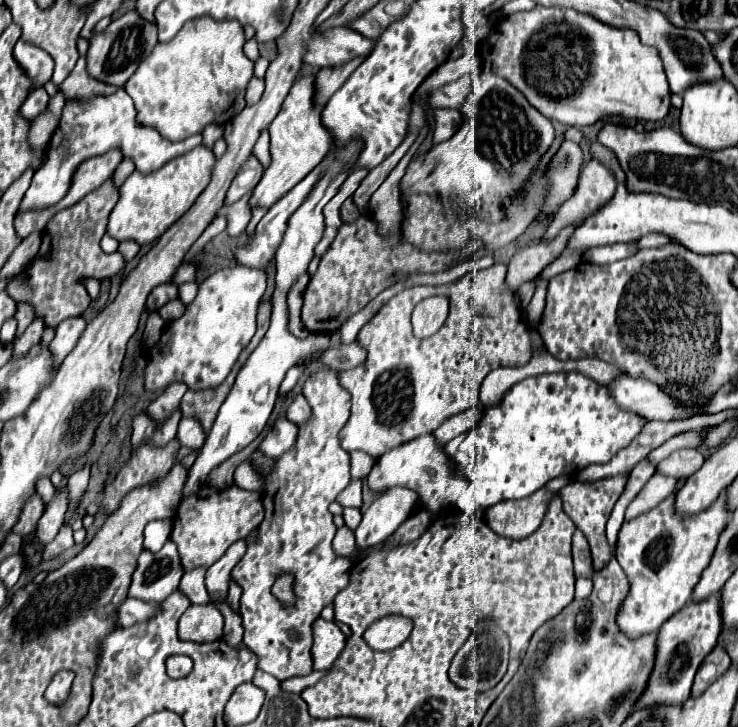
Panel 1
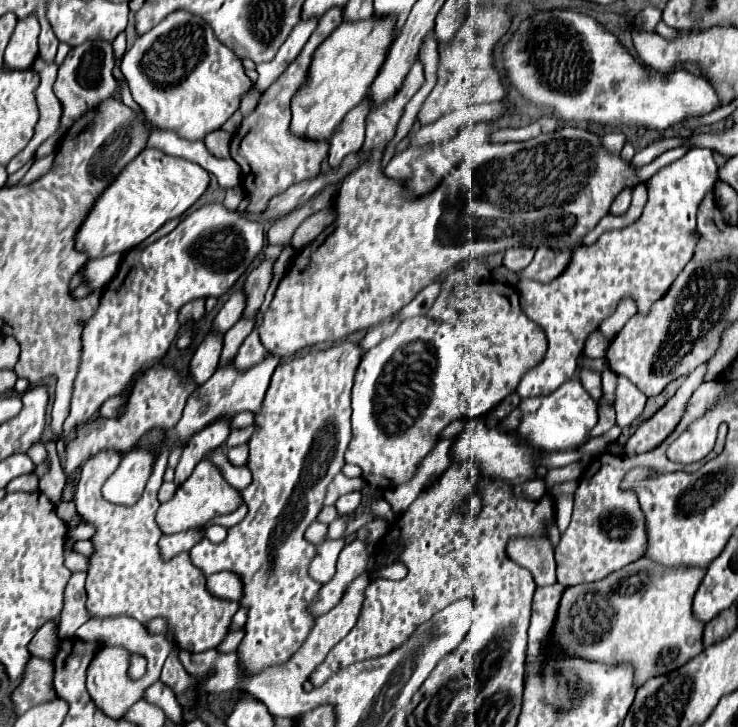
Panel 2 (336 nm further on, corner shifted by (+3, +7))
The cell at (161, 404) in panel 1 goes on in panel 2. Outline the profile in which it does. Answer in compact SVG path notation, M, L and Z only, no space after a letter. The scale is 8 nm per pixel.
M235 290L229 296L229 300L223 304L219 314L215 316L211 330L217 330L217 332L225 334L233 324L237 324L241 320L241 316L243 316L243 310L245 310L245 304L247 304L245 300L247 300L245 292L243 290Z

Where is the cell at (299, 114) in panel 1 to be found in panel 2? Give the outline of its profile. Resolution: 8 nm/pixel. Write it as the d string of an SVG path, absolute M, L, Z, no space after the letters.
M371 16L357 22L343 20L331 32L331 36L317 48L313 56L307 84L297 92L297 98L293 98L291 102L293 134L303 138L329 140L333 128L337 128L343 116L369 94L369 86L379 74L379 68L387 58L389 46L395 40L393 28L393 16Z

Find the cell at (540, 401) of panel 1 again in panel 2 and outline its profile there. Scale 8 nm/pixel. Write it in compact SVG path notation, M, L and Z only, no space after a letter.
M577 378L561 384L553 394L549 396L537 396L527 398L519 404L523 412L523 420L519 426L519 432L539 450L555 450L555 452L567 452L573 450L589 440L591 428L597 424L597 402L577 384Z

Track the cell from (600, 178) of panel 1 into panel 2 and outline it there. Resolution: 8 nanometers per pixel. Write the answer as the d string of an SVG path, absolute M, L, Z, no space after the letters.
M621 132L608 133L603 136L603 146L609 150L609 152L621 152L623 144L626 143L626 137Z

